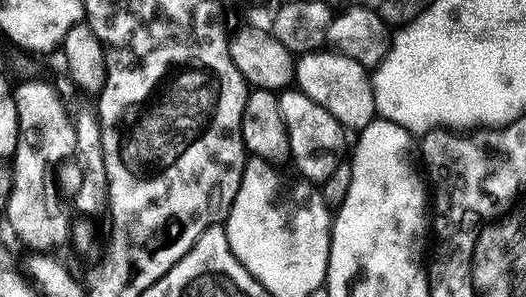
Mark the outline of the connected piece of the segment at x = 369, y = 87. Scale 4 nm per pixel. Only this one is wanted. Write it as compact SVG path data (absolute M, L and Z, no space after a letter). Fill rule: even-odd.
M332 50L304 53L295 64L296 87L311 102L319 102L346 130L365 128L377 116L377 103L370 73L359 62Z

